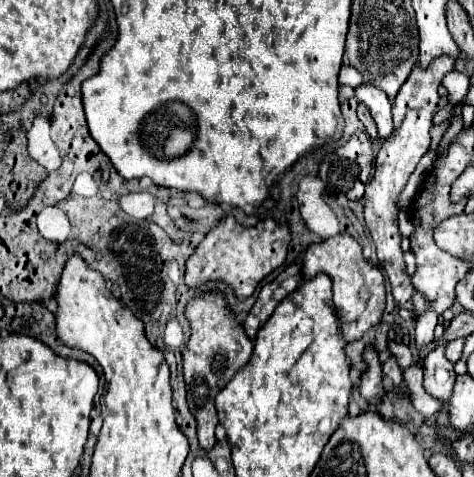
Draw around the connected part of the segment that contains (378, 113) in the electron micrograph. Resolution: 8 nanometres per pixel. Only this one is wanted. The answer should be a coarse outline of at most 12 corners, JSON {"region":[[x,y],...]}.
{"region":[[372,85],[356,89],[386,139],[394,131],[392,105],[386,93]]}

